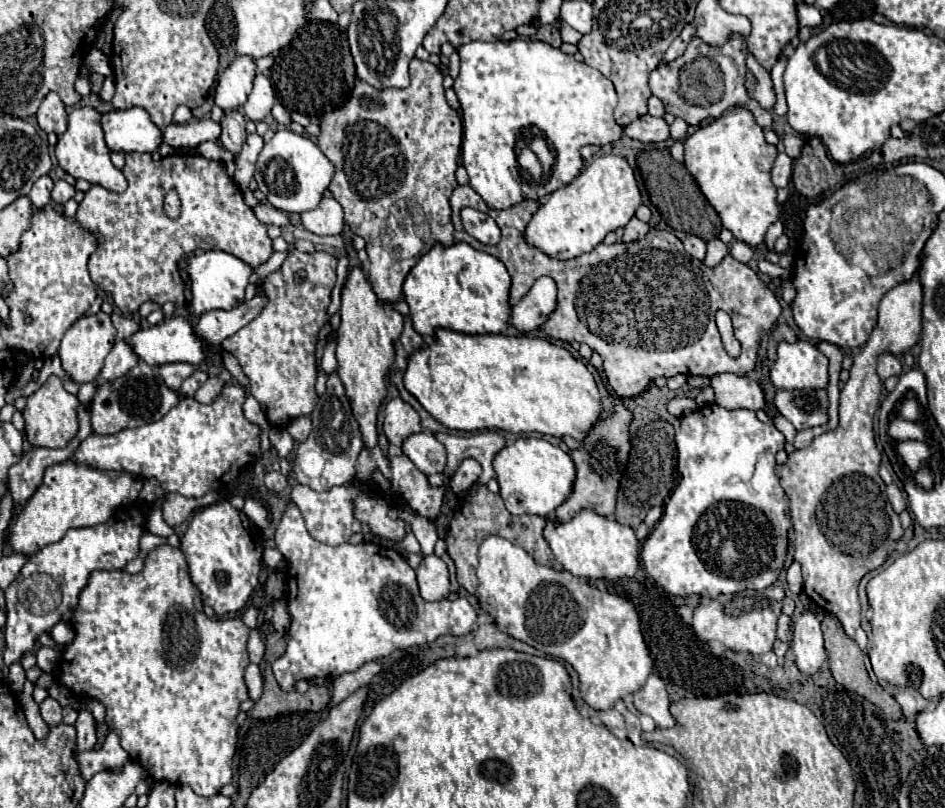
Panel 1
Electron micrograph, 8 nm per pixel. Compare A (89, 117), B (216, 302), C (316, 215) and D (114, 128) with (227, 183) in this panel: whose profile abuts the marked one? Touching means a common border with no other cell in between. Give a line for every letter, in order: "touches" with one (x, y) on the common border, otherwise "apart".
A: touches (113, 190)
B: touches (232, 254)
C: apart
D: touches (138, 152)

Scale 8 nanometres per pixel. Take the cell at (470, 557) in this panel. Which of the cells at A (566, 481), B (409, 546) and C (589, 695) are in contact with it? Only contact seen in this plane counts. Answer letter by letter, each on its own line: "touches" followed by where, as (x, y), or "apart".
A: touches (520, 514)
B: apart
C: touches (514, 544)

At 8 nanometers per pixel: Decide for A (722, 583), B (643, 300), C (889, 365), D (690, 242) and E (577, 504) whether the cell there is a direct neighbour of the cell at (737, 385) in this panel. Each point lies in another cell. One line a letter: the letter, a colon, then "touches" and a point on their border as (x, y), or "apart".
A: touches (733, 409)
B: touches (729, 372)
C: apart
D: apart
E: apart

